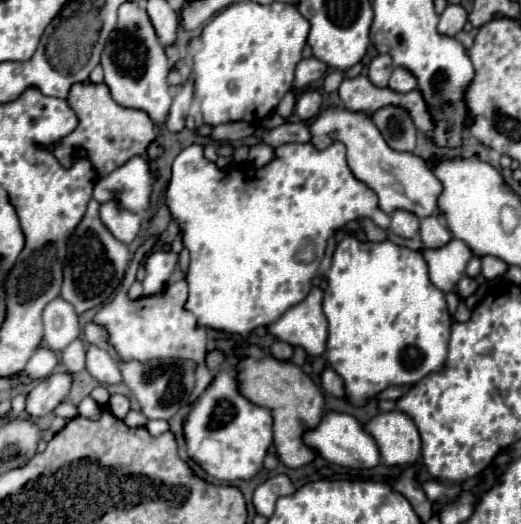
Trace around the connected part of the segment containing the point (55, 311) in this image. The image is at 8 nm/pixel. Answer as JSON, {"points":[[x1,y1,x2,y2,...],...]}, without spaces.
{"points":[[62,297,52,299,44,309,44,343,52,351,62,351,80,335,80,323,74,307]]}

